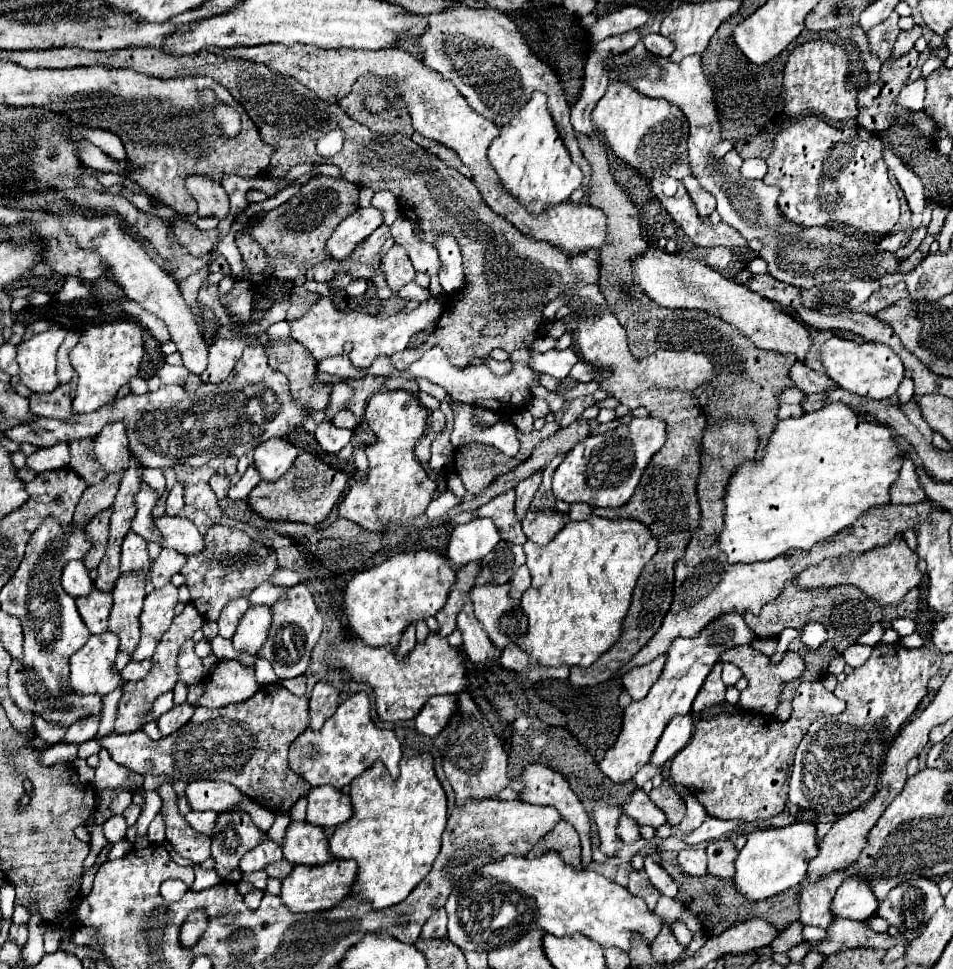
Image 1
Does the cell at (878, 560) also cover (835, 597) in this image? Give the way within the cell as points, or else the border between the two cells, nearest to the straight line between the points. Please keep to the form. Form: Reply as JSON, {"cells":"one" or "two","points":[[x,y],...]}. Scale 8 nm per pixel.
{"cells":"two","points":[[810,588],[811,590],[812,588],[830,589],[831,587],[839,585],[852,585],[861,588],[862,592],[865,592],[871,599],[875,600]]}

